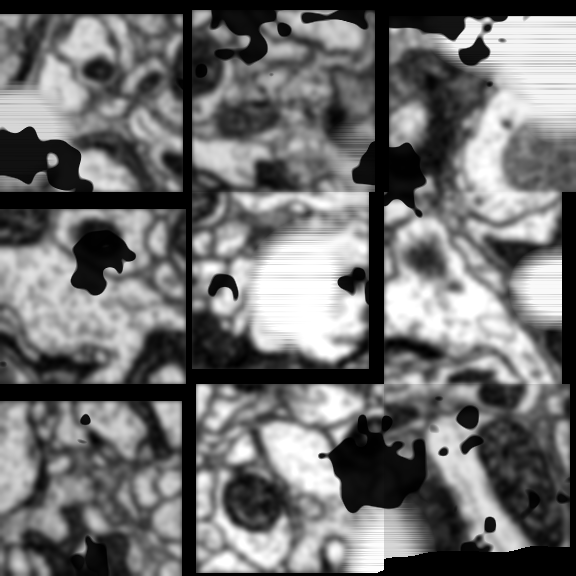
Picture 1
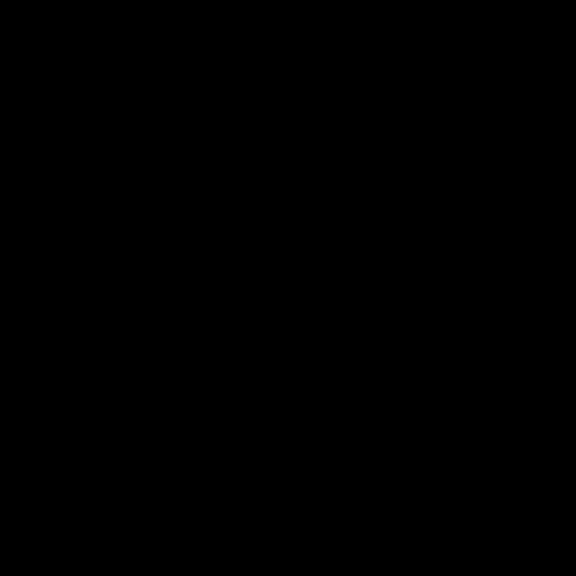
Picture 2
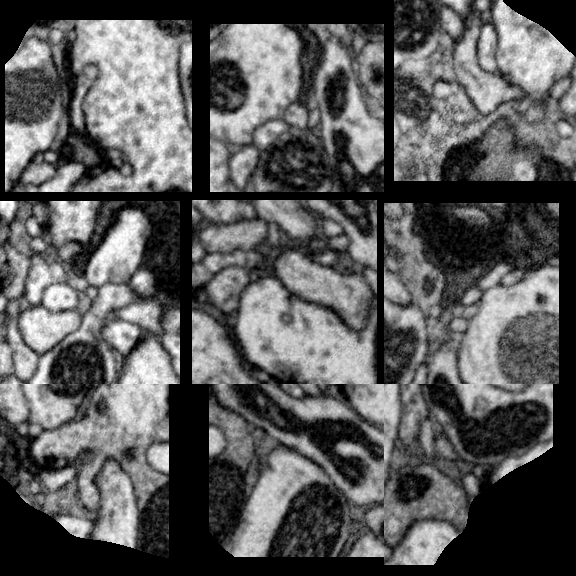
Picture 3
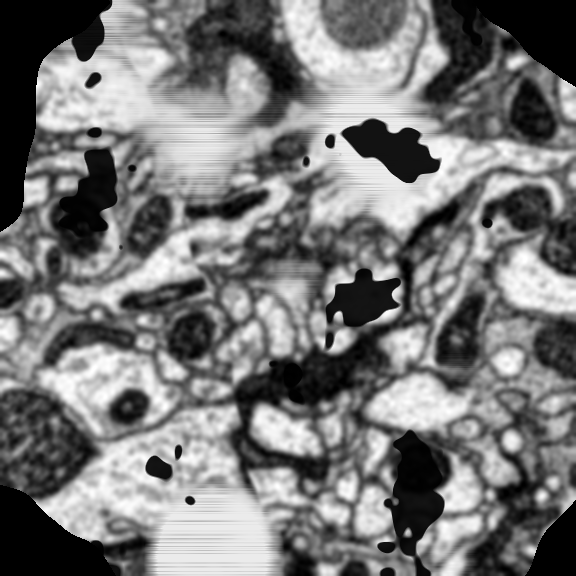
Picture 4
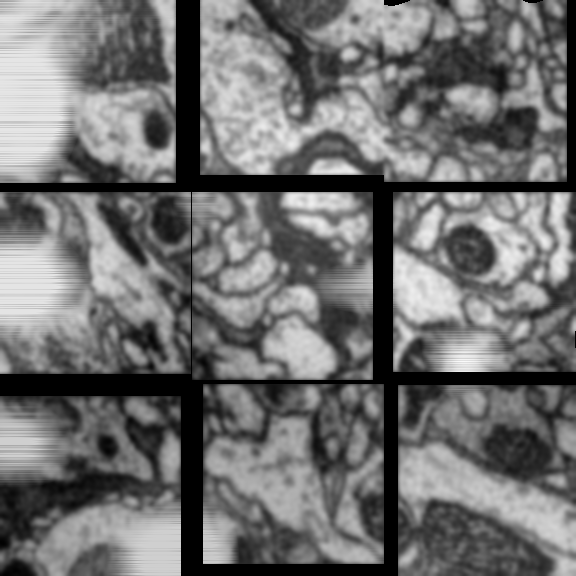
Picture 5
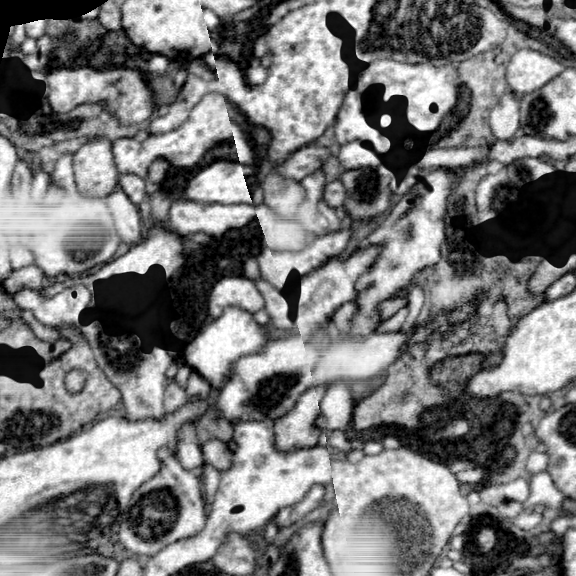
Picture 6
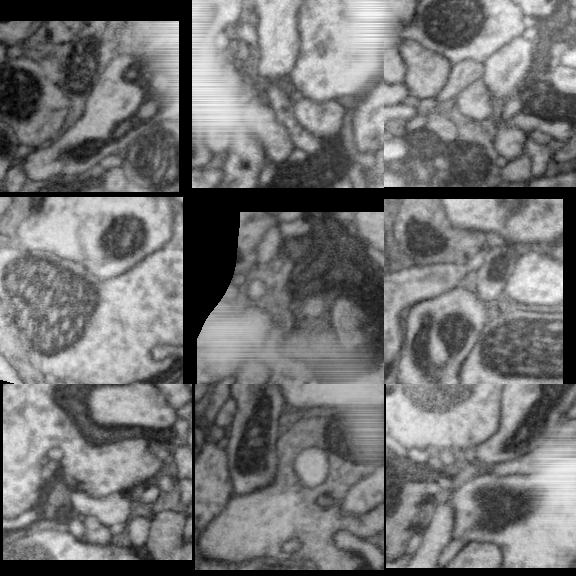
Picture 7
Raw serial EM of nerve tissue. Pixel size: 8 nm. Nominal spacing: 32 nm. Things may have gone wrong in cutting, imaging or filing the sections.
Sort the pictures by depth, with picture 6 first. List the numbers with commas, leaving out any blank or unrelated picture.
6, 5, 4, 1, 7, 3

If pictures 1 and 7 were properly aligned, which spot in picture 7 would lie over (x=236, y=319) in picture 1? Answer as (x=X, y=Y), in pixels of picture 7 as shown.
(x=298, y=140)

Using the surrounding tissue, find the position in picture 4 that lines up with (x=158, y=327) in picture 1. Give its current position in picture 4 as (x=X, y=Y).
(x=232, y=426)

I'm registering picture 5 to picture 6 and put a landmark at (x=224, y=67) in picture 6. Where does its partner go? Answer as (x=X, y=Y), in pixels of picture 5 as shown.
(x=329, y=101)

